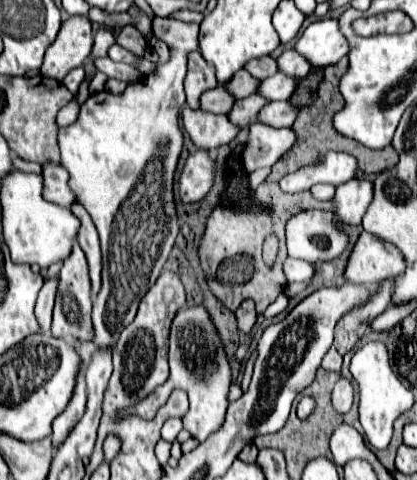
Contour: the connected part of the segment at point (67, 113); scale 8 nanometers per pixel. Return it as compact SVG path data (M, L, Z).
M73 99L73 101L69 103L69 107L65 107L65 109L59 111L59 115L57 115L57 127L71 125L71 123L77 119L77 113L79 113L79 105L77 105L77 101Z

